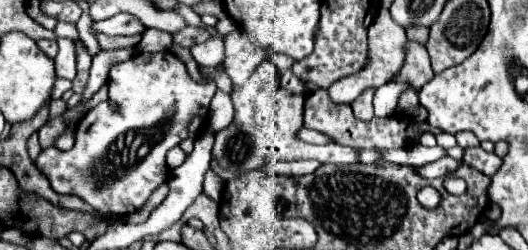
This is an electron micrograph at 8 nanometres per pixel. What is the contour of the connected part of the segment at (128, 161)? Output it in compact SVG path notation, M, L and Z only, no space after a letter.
M138 52L128 62L116 64L110 70L108 78L108 102L118 104L118 114L110 110L108 102L100 102L96 108L86 112L86 116L76 126L76 144L62 152L56 146L46 148L36 158L36 166L50 180L50 186L58 194L76 194L88 202L94 210L122 216L132 214L144 206L156 186L168 180L170 168L166 164L166 154L170 148L178 146L180 140L190 136L200 136L202 126L206 128L208 106L216 92L216 84L206 80L204 84L196 82L186 66L170 52Z

